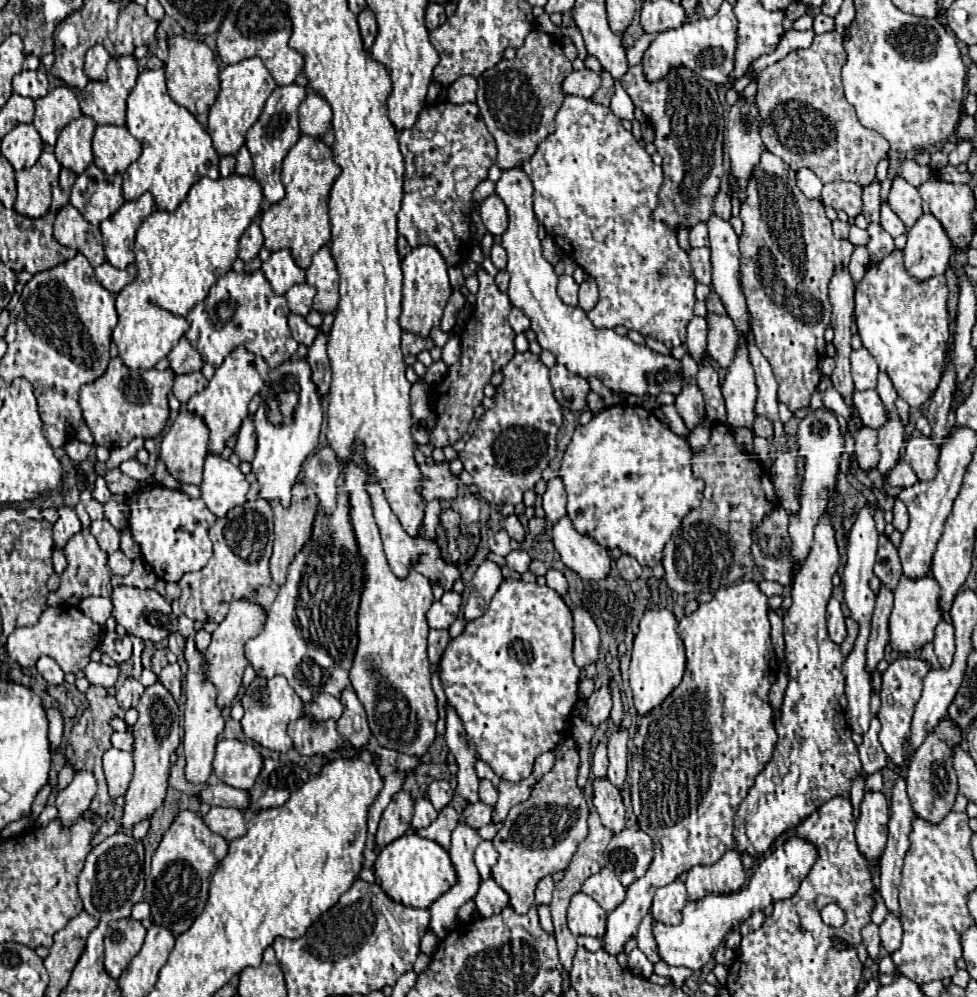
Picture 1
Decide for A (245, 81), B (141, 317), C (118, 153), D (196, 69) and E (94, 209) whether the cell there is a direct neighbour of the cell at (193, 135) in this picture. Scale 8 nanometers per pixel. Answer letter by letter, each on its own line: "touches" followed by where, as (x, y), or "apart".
A: touches (212, 142)
B: touches (186, 194)
C: touches (138, 141)
D: touches (179, 103)
E: touches (121, 189)

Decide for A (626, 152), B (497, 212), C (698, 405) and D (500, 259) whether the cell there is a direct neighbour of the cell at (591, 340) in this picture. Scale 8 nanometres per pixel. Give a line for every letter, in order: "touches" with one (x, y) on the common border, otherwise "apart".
A: touches (532, 195)
B: touches (506, 211)
C: touches (681, 387)
D: touches (506, 255)

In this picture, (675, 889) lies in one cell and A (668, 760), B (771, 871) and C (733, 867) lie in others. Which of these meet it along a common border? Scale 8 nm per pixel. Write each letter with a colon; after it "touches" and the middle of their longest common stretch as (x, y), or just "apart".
A: touches (661, 887)
B: touches (676, 922)
C: touches (686, 890)

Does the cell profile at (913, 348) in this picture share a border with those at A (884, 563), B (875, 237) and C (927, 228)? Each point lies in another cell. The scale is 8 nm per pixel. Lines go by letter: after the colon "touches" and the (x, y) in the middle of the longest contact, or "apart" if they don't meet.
A: apart
B: touches (882, 258)
C: touches (912, 276)

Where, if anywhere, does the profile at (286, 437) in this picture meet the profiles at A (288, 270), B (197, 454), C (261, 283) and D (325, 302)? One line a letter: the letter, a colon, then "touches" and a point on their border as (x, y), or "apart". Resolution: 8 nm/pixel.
A: apart
B: apart
C: touches (282, 361)
D: apart

